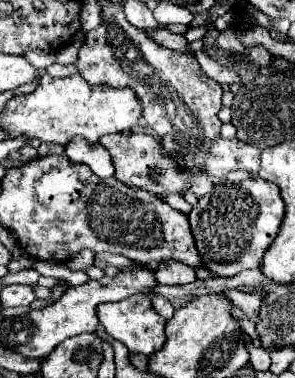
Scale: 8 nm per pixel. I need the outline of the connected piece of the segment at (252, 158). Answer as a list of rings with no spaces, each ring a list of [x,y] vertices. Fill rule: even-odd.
[[[220,139],[212,141],[210,157],[204,163],[204,171],[212,177],[224,179],[230,171],[248,171],[252,177],[260,171],[260,149],[248,145],[240,139]]]

